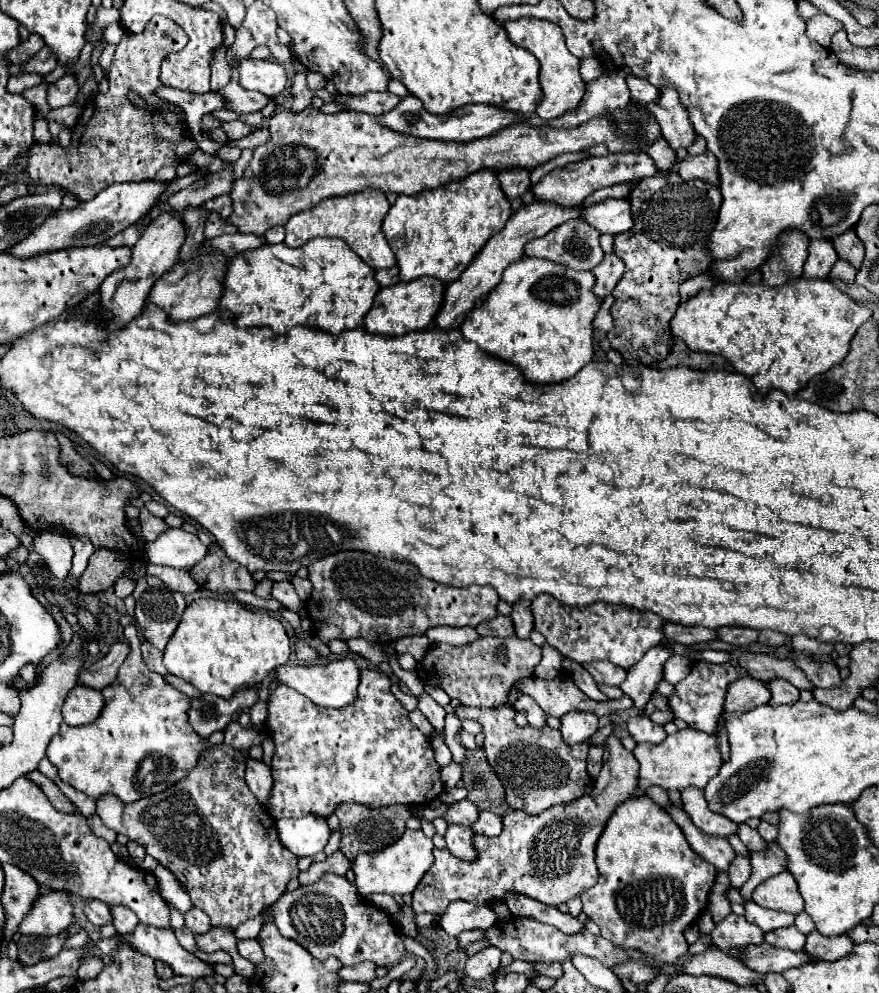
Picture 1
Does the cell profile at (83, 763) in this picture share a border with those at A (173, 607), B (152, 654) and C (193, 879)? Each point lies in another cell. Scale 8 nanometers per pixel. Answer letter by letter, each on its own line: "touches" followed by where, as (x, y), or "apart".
A: touches (138, 629)
B: touches (145, 663)
C: touches (162, 790)

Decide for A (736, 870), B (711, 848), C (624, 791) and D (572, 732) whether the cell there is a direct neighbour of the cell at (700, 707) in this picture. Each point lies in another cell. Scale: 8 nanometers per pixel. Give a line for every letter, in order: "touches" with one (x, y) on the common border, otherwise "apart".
A: apart
B: apart
C: apart
D: apart

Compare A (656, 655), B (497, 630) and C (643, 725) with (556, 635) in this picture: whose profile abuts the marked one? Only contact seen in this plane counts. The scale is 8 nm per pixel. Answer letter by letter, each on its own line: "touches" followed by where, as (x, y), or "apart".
A: touches (643, 655)
B: apart
C: apart

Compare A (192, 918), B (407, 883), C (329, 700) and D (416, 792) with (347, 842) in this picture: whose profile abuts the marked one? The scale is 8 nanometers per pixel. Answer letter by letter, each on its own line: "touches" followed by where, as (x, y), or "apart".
A: apart
B: touches (381, 849)
C: apart
D: touches (368, 806)

